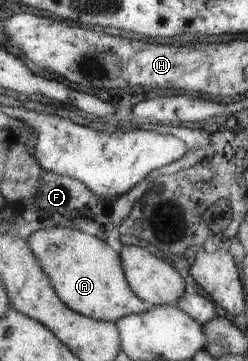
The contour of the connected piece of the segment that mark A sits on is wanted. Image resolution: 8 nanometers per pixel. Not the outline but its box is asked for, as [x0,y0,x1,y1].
[25,227,153,324]

